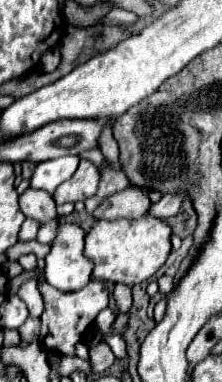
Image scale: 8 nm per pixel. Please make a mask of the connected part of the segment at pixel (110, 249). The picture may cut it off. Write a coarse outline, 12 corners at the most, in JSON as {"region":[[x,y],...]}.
{"region":[[161,218],[97,220],[93,278],[149,280],[171,252]]}

